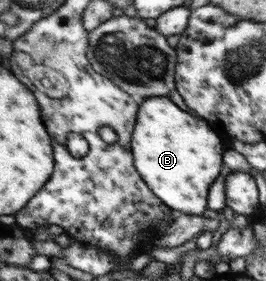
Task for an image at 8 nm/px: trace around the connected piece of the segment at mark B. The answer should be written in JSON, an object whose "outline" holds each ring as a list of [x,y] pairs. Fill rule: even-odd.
{"outline":[[[170,96],[150,97],[140,105],[133,145],[139,173],[172,210],[202,216],[209,207],[209,189],[223,169],[226,141],[221,141],[209,122],[177,107]]]}

